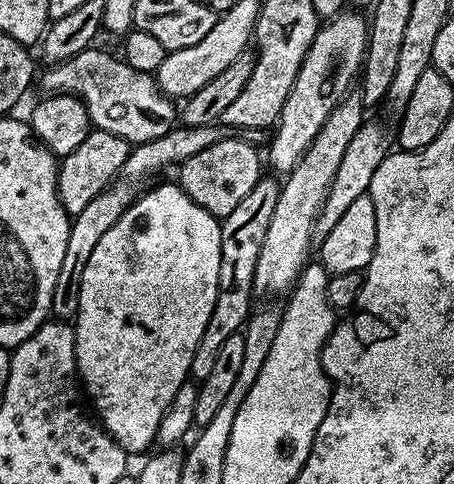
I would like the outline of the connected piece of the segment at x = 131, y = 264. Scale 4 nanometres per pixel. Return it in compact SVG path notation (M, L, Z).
M173 181L165 182L162 186L147 191L146 194L142 193L137 201L131 204L131 208L127 208L127 212L119 216L119 224L115 224L115 228L111 228L108 232L103 232L99 244L95 244L95 252L91 252L91 260L87 260L83 268L83 284L79 288L79 308L75 319L77 373L91 406L93 401L92 409L96 417L106 432L124 448L126 455L141 453L144 455L146 453L144 450L156 443L159 420L163 420L163 412L167 412L175 392L179 392L179 388L190 377L189 369L191 360L195 356L195 348L199 348L199 340L203 340L203 328L207 328L207 320L211 320L211 312L215 308L220 263L221 222L211 212L199 208L199 204L195 204L195 200L191 200L191 196L187 196L187 192Z

